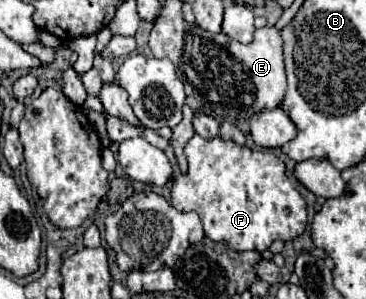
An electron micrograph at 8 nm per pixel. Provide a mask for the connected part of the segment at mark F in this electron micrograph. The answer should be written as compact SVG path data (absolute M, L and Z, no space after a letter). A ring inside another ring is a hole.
M195 134L185 146L185 156L189 162L189 170L187 174L177 176L177 180L173 180L171 204L181 212L197 212L203 222L205 236L209 236L211 240L223 242L227 248L237 252L263 252L273 244L273 240L293 240L305 230L305 200L289 182L289 178L285 176L285 164L273 152L237 146L235 142L225 142L219 136L205 140Z

